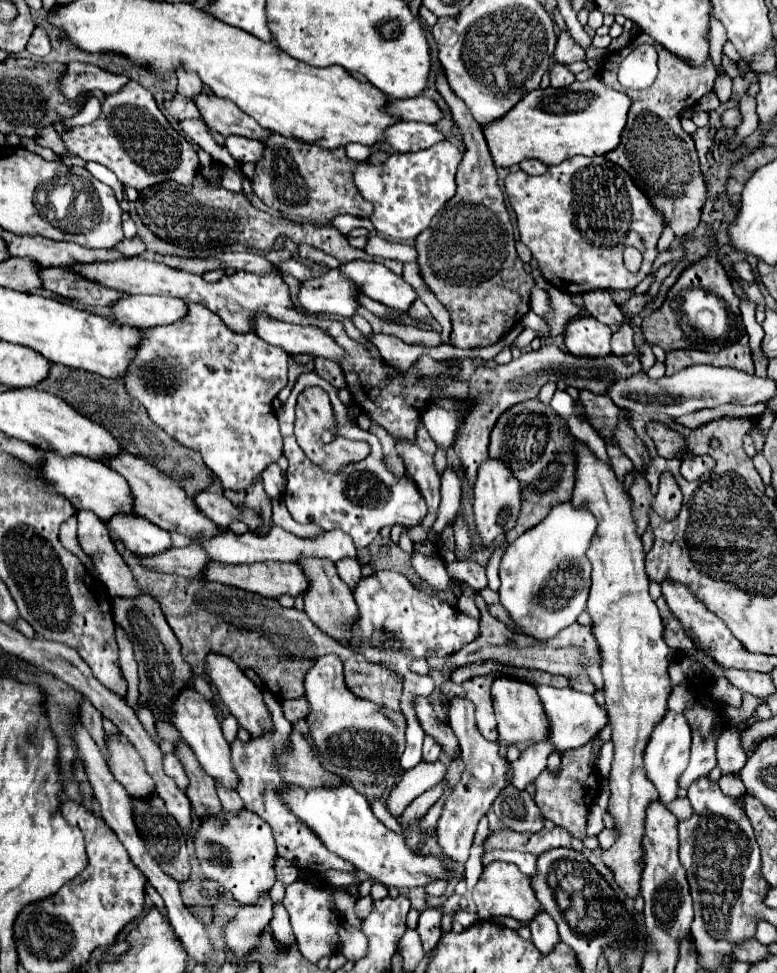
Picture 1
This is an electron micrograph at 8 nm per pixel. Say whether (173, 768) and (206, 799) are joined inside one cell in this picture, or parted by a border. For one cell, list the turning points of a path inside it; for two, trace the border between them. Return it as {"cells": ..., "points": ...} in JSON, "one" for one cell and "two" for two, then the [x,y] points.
{"cells":"two","points":[[176,753],[187,776],[190,778],[190,784],[186,791]]}

